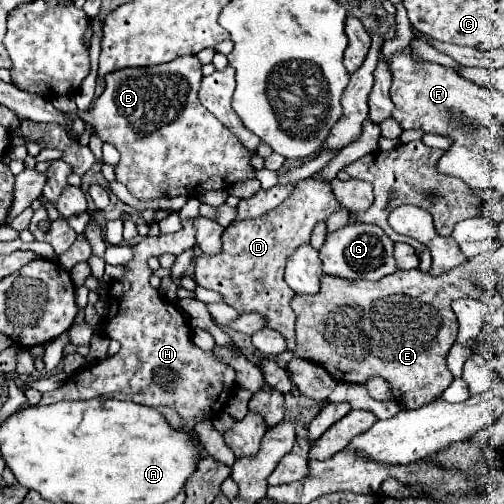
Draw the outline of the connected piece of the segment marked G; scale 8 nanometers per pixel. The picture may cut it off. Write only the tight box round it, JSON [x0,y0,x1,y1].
[319,225,397,281]

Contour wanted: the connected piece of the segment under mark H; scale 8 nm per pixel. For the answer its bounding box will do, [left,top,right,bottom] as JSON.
[39,199,235,453]

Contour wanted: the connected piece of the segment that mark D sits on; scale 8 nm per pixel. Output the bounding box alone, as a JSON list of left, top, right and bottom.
[195,177,341,349]

